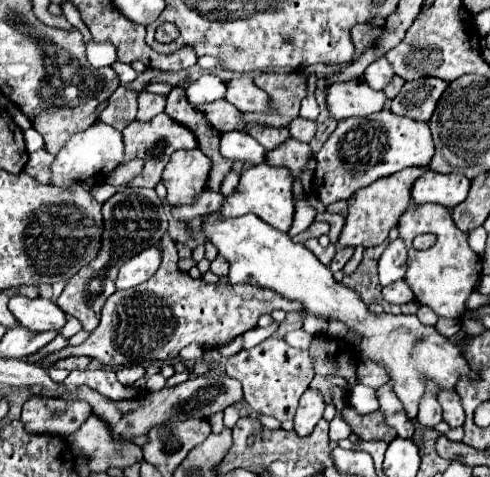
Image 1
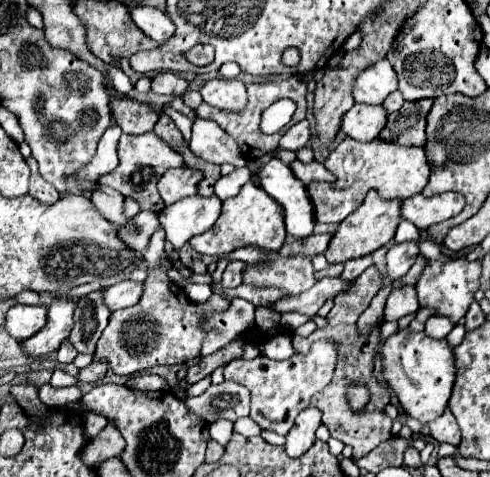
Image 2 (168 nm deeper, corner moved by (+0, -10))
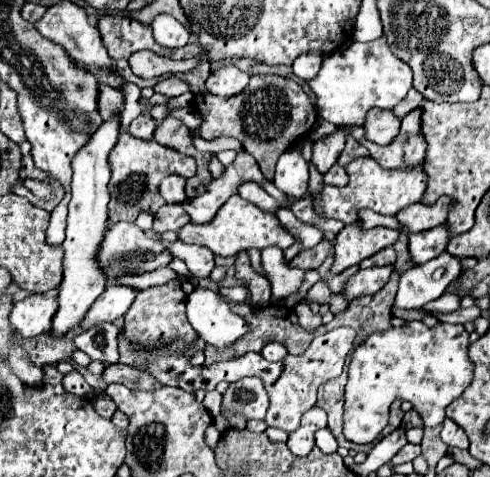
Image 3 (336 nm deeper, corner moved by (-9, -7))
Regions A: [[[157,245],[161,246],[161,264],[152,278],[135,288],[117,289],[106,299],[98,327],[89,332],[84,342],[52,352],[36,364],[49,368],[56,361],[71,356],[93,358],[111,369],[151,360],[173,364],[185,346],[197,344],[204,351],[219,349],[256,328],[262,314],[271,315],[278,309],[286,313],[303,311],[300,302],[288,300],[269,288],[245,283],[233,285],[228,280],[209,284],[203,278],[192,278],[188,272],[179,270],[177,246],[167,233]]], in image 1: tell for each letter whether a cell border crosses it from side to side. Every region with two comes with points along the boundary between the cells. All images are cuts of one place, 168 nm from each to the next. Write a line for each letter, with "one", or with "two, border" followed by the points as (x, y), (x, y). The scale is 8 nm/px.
A: one

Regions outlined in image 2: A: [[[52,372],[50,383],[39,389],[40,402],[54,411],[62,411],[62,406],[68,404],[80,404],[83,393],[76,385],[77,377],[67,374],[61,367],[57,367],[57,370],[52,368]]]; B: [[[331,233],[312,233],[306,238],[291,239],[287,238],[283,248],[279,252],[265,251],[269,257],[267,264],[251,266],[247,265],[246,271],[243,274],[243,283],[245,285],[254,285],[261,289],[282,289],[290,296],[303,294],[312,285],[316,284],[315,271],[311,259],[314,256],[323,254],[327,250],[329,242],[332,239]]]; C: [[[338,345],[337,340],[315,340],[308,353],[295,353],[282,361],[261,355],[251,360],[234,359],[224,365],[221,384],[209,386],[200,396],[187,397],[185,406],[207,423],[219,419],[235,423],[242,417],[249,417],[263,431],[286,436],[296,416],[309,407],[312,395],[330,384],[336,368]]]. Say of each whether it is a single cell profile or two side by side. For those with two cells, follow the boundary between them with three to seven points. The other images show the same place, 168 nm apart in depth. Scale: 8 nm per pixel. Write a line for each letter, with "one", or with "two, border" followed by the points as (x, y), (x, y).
A: two, border (49, 383), (55, 386), (75, 385)
B: two, border (278, 253), (284, 256), (303, 254), (310, 259)
C: two, border (224, 381), (236, 381), (249, 391), (249, 416)

